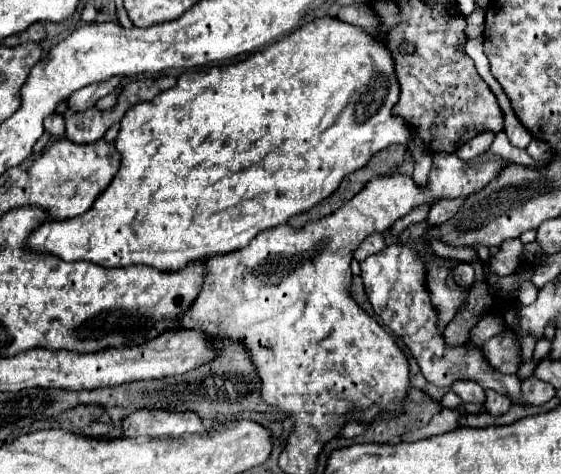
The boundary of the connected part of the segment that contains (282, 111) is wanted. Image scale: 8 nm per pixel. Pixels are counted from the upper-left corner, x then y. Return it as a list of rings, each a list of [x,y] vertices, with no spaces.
[[[319,17],[303,27],[295,29],[289,37],[279,39],[277,43],[265,47],[263,51],[253,53],[245,61],[237,61],[231,65],[221,67],[207,67],[199,71],[189,71],[179,75],[177,85],[165,93],[159,93],[153,101],[139,103],[131,107],[123,121],[121,131],[115,139],[117,151],[121,153],[121,169],[113,177],[111,185],[105,193],[97,197],[93,207],[73,219],[65,221],[47,221],[43,223],[31,237],[29,247],[33,251],[53,253],[65,261],[93,261],[101,267],[127,267],[127,265],[147,265],[159,271],[177,271],[185,267],[189,261],[205,259],[217,253],[231,253],[251,243],[251,239],[271,227],[277,227],[289,221],[293,215],[303,213],[329,197],[345,175],[361,169],[375,153],[391,147],[391,145],[407,145],[409,141],[409,127],[401,117],[393,117],[391,109],[399,99],[399,83],[395,77],[393,59],[387,47],[377,41],[373,35],[367,35],[363,29],[349,25],[337,17]]]

